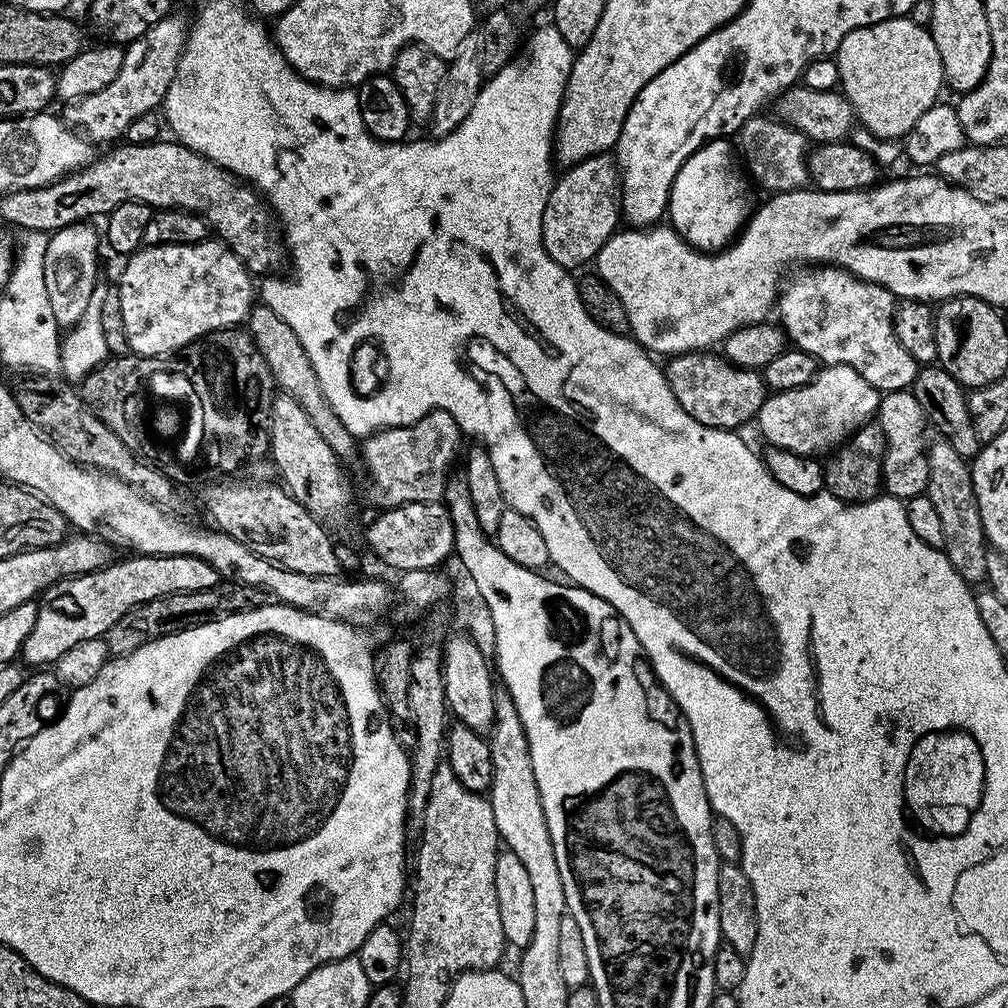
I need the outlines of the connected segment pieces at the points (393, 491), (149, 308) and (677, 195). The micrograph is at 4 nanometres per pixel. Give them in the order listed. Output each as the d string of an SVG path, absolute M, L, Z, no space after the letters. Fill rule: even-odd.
M436 408L410 426L384 428L373 432L362 444L364 468L372 479L372 496L381 509L406 503L443 501L446 482L453 471L462 433L446 410Z
M215 238L204 240L201 244L163 244L157 248L144 246L141 247L139 252L134 252L127 257L125 264L128 265L125 266L124 273L118 279L121 292L123 325L125 326L126 338L131 351L141 358L157 358L156 356L164 356L167 352L176 352L179 348L185 347L184 349L187 349L195 344L200 337L208 335L209 332L217 332L223 328L243 325L252 312L254 305L254 299L252 299L253 273L249 272L248 267L225 244L220 243Z
M724 138L703 144L682 170L678 170L668 199L666 216L671 227L687 244L709 254L727 248L740 235L754 211L754 203L748 197L749 181L738 163L733 145L731 148L728 144L731 143Z

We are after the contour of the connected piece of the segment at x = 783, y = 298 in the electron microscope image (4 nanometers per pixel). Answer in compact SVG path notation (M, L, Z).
M804 266L793 271L787 280L778 296L778 320L785 337L795 347L813 356L821 365L841 364L853 367L881 394L911 389L918 365L914 358L910 358L910 354L906 354L902 342L898 342L896 332L892 329L898 300L890 290L871 284L868 280L860 280L845 268L835 266Z

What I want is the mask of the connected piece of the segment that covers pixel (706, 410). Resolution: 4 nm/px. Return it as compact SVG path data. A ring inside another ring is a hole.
M701 350L698 352L682 352L673 356L663 365L662 371L674 398L678 398L678 406L694 418L694 422L702 422L707 428L727 428L729 430L743 429L743 424L752 424L757 419L759 411L762 410L763 402L770 395L770 389L764 383L764 377L759 371L750 368L736 368L731 362L724 359L723 355L712 350Z

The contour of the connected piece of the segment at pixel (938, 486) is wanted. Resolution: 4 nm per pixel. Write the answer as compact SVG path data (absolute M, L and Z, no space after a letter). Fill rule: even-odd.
M942 438L927 445L928 491L926 495L942 522L943 553L950 566L970 586L980 586L986 580L986 558L990 551L988 539L982 530L982 514L978 514L978 498L974 498L974 482L969 461Z

